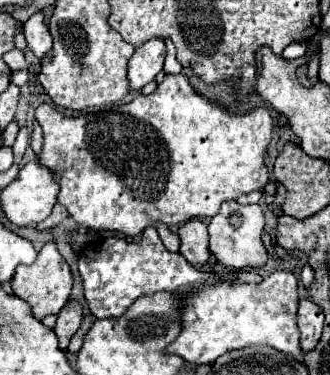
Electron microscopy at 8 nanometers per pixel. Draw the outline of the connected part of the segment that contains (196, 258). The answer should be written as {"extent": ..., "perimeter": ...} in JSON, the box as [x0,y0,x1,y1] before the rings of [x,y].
{"extent":[179,219,209,267],"perimeter":[[[191,219],[179,227],[181,237],[181,249],[179,253],[187,259],[189,265],[201,267],[209,259],[209,247],[207,247],[207,225],[201,219]]]}

